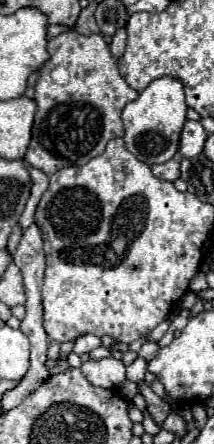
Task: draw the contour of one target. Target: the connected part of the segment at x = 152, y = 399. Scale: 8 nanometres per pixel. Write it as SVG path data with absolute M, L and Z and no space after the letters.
M144 381L138 383L138 389L140 389L140 393L144 395L144 399L146 399L146 403L148 403L148 413L150 413L150 417L154 419L154 423L156 423L158 427L162 427L162 421L164 421L166 415L170 413L170 405L168 405L164 399L160 399L160 397L150 389L150 385L146 385Z

